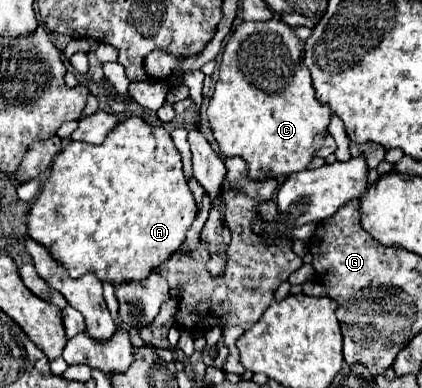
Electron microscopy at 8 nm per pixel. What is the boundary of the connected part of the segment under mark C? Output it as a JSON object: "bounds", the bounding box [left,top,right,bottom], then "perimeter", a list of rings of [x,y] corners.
{"bounds":[207,18,331,180],"perimeter":[[[271,18],[267,22],[241,22],[235,26],[221,52],[219,80],[207,116],[221,156],[241,156],[249,164],[251,180],[263,180],[265,176],[289,176],[309,166],[313,154],[323,146],[331,110],[315,98],[311,74],[303,66],[303,42],[291,26],[279,18]]]}

